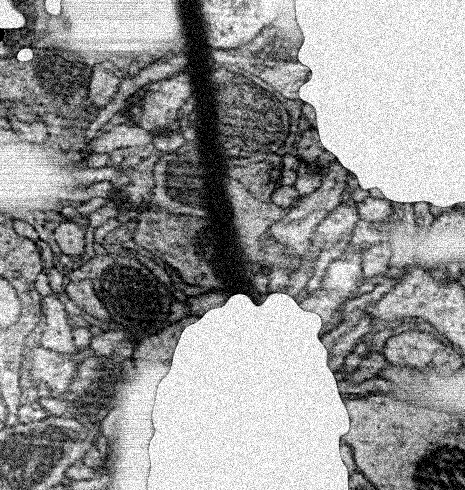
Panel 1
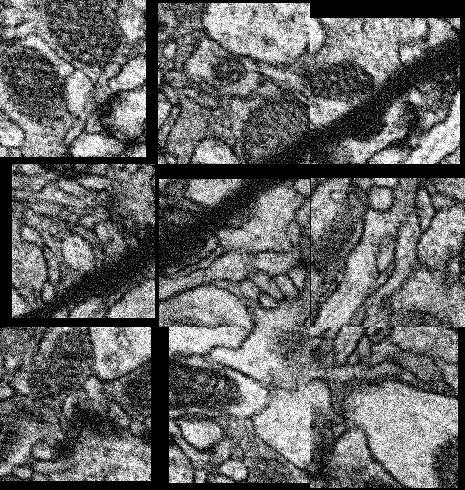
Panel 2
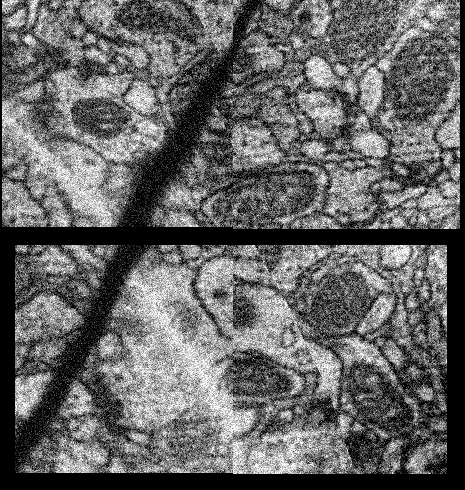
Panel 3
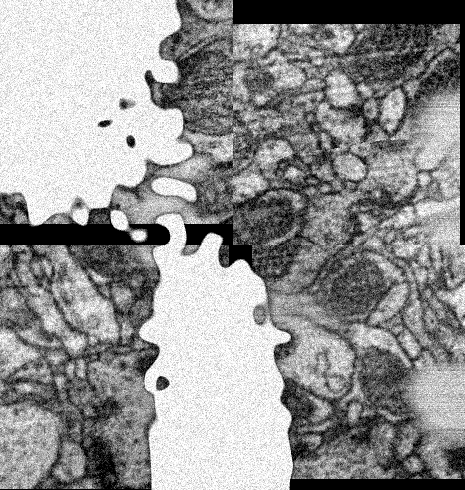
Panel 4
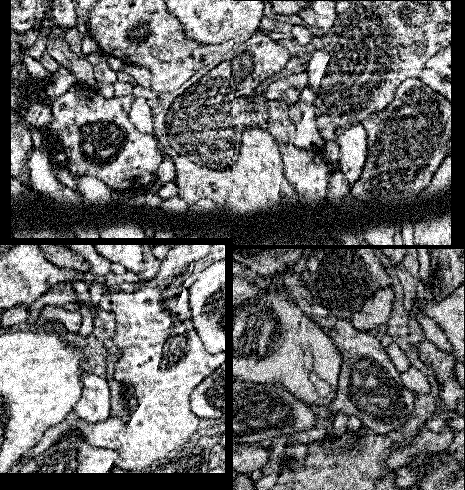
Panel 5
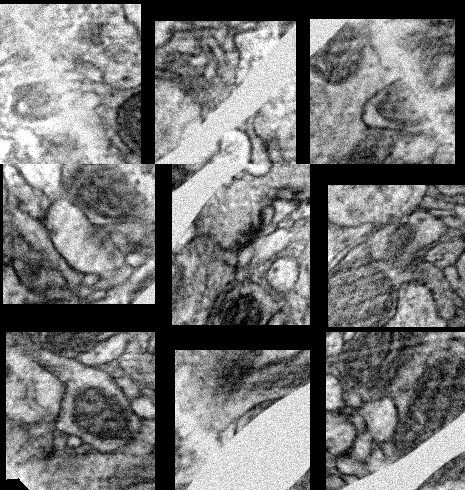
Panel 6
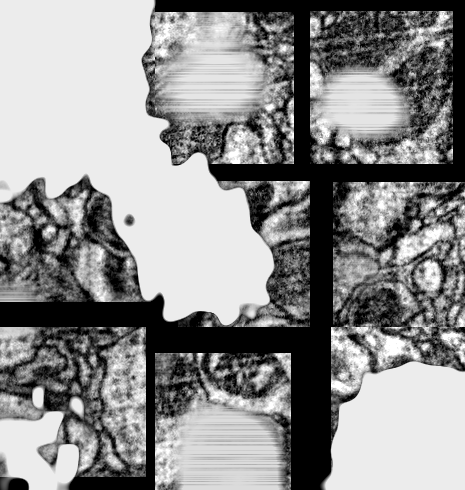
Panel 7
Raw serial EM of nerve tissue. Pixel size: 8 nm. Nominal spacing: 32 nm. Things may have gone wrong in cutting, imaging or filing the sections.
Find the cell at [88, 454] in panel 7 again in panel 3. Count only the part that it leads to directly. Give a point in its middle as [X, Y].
[75, 400]

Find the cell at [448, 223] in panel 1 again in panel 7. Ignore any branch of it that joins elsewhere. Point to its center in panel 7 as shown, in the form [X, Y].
[11, 236]

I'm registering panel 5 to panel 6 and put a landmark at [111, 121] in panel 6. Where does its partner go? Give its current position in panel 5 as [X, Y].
[160, 126]

